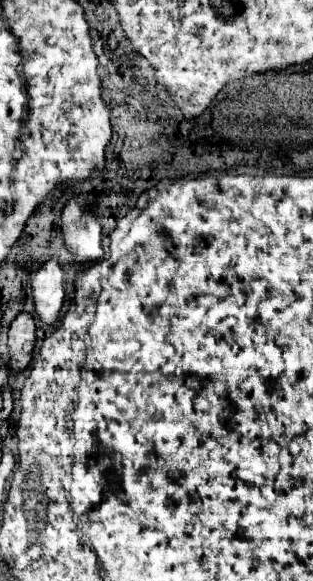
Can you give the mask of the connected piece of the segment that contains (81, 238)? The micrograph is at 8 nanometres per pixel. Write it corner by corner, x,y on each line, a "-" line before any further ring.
70,201
60,217
64,245
72,253
74,263
92,263
104,257
102,227
96,215
86,213

